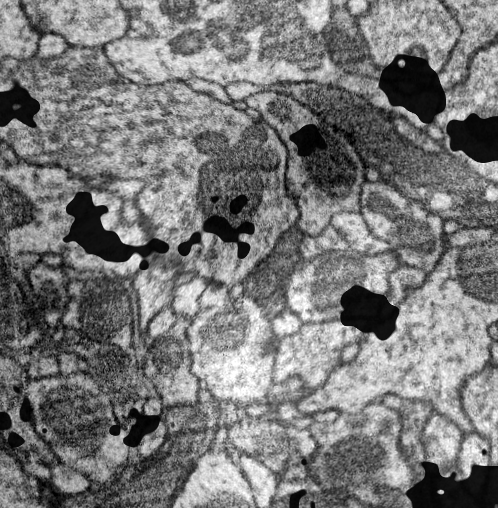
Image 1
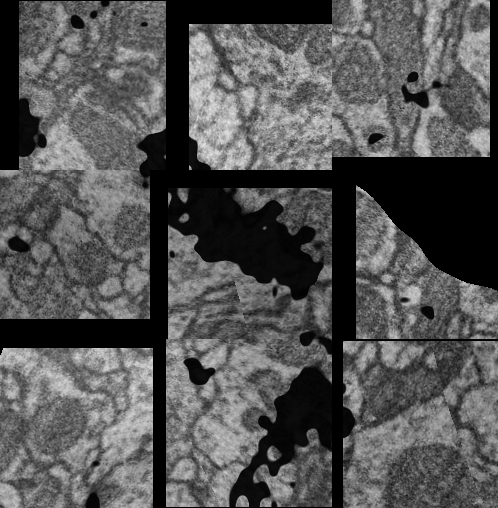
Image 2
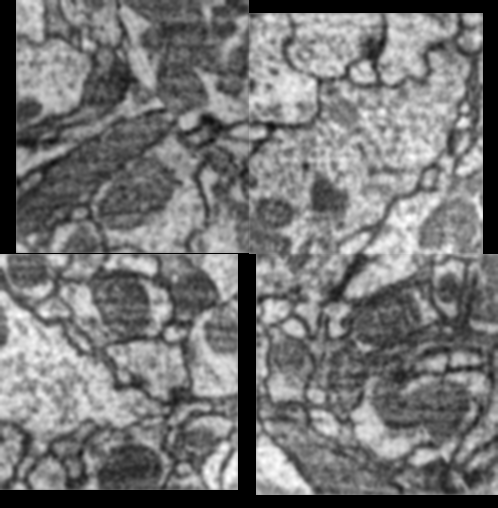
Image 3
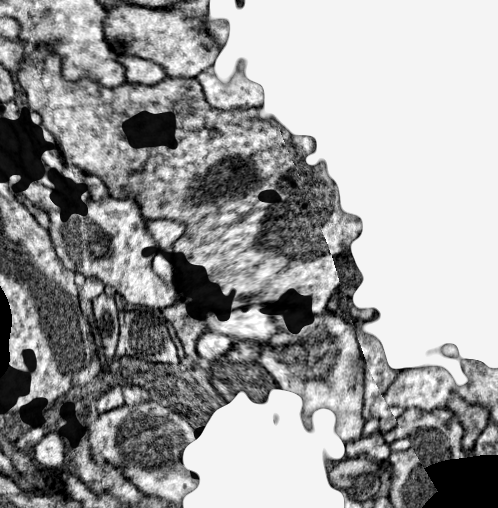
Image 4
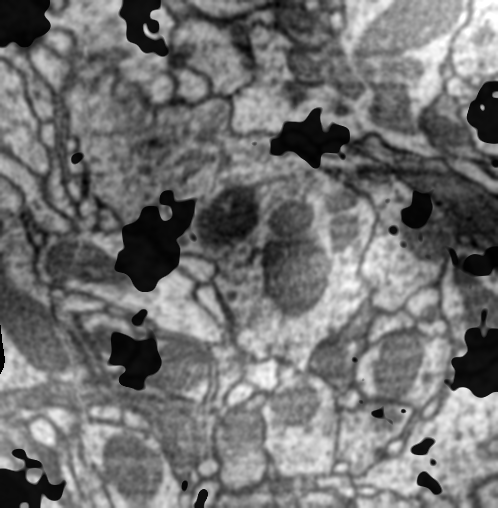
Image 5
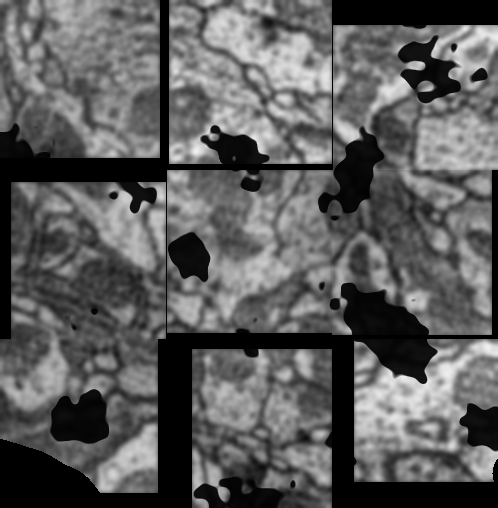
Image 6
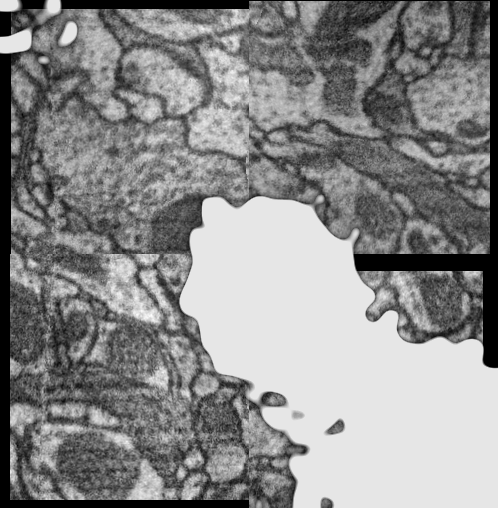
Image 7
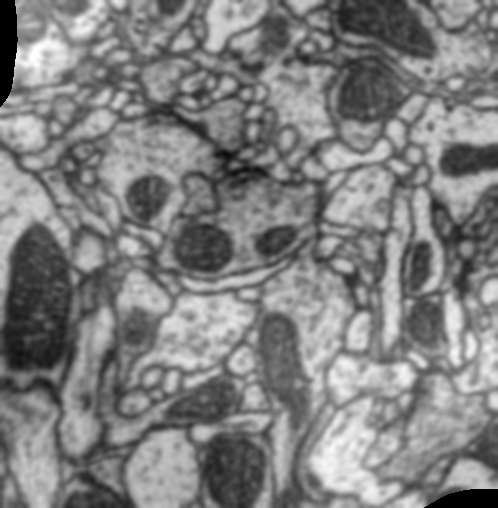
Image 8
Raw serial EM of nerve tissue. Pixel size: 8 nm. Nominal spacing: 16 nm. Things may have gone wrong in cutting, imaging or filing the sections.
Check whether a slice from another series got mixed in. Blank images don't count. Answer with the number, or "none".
8

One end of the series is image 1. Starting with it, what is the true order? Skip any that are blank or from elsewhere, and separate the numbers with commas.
1, 2, 3, 4, 5, 6, 7

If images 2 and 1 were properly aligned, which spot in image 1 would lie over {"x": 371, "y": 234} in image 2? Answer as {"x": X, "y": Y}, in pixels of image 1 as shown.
{"x": 488, "y": 250}

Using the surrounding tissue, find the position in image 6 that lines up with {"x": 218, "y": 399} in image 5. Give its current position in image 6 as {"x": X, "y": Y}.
{"x": 146, "y": 331}

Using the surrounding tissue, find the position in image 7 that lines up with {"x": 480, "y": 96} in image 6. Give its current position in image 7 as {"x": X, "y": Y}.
{"x": 455, "y": 44}

